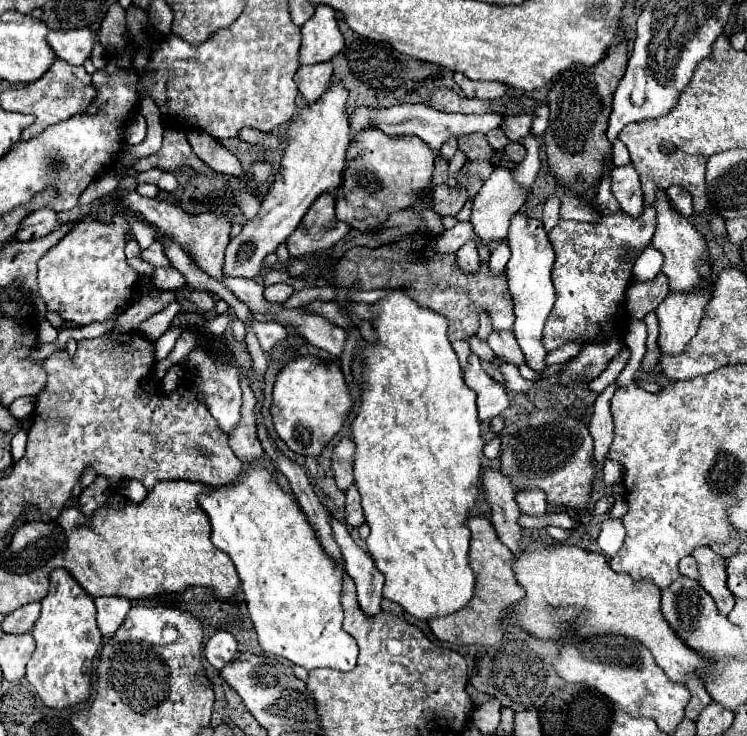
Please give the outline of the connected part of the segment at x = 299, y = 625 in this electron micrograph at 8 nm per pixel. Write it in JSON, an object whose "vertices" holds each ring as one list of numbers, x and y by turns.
{"vertices":[[254,468,234,486,222,486,198,500,210,518,214,546,228,554,238,570,262,650,306,670,352,670,358,646,342,630,342,570,324,554,298,502,262,468]]}

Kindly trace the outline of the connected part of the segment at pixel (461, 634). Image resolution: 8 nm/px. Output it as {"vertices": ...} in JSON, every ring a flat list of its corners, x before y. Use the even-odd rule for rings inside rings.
{"vertices":[[474,516,466,520,466,526,472,532,470,540,470,566,472,572,476,574,476,590,468,606,458,610,456,614,450,614,446,618,434,618,430,620,430,628,434,636,442,642,452,642,452,644,480,644,480,646,490,646,496,644,502,638,502,614,508,606,518,602,524,596,524,588,516,582,512,574,512,560,514,554,496,538,494,526,482,518]]}

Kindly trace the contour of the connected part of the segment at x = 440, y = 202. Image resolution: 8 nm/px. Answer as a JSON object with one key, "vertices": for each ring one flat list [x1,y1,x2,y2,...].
{"vertices":[[448,184,436,186,436,188,432,188,432,196,436,198,434,210,438,210,438,214,442,214,442,216,448,216,448,214,456,216,468,200,468,192,460,184,456,184,454,188]]}

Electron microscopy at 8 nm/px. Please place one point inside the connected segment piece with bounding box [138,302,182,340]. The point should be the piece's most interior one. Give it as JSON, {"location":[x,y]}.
{"location":[155,326]}

